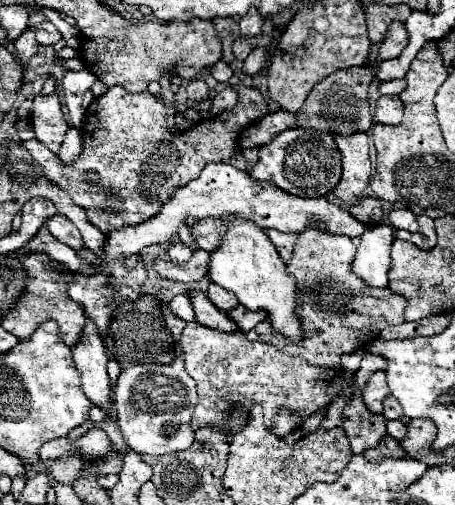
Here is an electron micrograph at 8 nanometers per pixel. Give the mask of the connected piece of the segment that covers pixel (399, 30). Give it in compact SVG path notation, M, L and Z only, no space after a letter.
M395 21L389 25L387 29L387 35L379 47L379 53L377 53L377 59L375 63L381 63L381 61L387 61L387 59L395 59L401 55L401 51L407 47L409 39L407 39L407 29L405 29L405 23L401 21Z

